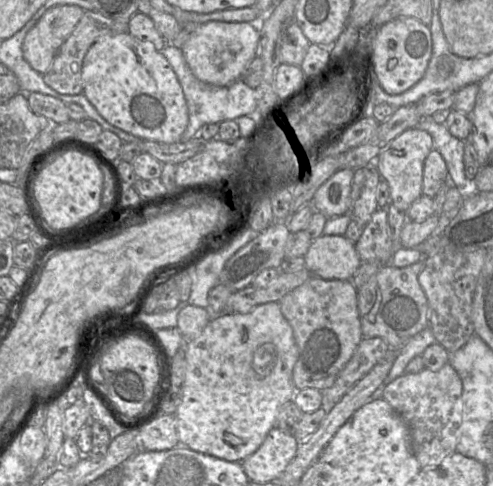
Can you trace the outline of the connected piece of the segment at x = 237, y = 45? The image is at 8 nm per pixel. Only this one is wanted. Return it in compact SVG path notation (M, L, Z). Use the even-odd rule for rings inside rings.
M209 21L196 25L180 49L197 79L225 87L241 79L249 63L258 55L259 37L258 23Z

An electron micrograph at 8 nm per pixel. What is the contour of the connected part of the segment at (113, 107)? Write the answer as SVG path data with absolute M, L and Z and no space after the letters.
M128 32L101 36L90 46L82 64L82 90L108 123L139 139L177 143L188 125L187 103L172 66L152 44L140 41Z

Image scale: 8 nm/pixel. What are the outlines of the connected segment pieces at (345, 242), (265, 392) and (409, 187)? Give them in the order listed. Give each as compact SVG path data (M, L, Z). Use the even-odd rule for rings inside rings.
M321 235L304 256L305 268L324 280L350 280L361 265L352 243L344 235Z
M269 302L256 306L247 314L222 313L213 315L210 322L202 333L191 342L185 342L186 372L182 387L182 400L176 410L176 429L180 445L210 455L228 462L242 462L253 454L262 445L270 430L276 427L276 419L281 407L288 401L293 401L297 390L293 383L293 368L299 357L299 350L296 344L291 325L281 312L278 302Z
M417 127L407 129L394 138L374 161L381 178L387 181L390 191L390 204L406 212L411 204L422 195L424 161L433 150L431 135Z

